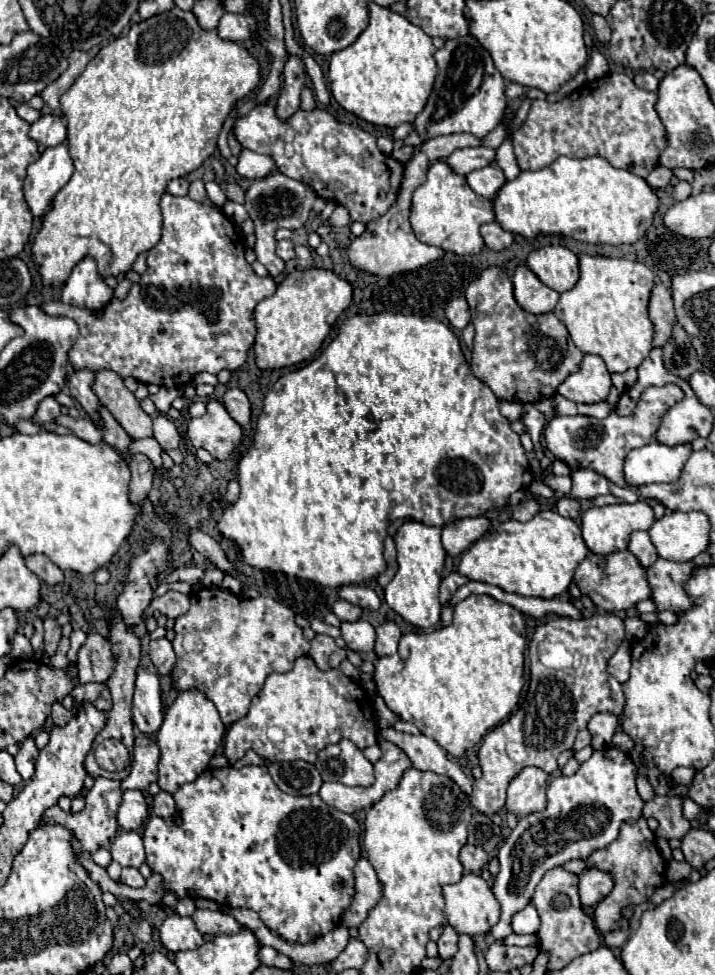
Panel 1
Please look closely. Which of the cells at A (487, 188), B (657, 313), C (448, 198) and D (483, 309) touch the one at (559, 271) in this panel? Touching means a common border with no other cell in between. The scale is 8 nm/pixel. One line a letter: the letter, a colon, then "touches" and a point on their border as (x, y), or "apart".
A: apart
B: apart
C: apart
D: apart

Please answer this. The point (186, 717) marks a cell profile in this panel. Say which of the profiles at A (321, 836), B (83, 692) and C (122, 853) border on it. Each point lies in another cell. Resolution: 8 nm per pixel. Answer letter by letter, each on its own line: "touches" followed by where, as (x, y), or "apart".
A: touches (192, 781)
B: apart
C: apart

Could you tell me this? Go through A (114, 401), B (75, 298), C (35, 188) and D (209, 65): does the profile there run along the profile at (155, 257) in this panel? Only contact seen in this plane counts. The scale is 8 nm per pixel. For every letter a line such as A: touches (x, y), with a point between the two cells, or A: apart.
A: touches (110, 369)
B: touches (87, 307)
C: apart
D: touches (161, 223)

